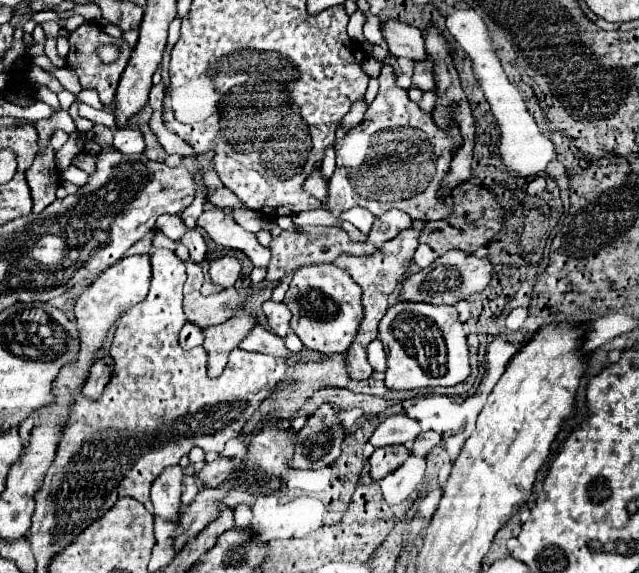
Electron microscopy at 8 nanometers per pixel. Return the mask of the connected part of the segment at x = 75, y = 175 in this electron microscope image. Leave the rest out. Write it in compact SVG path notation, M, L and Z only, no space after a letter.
M70 165L70 167L68 167L68 171L62 175L62 179L70 181L70 183L74 183L74 185L78 185L78 187L84 187L84 185L86 185L86 181L88 181L88 175L86 175L82 169L78 169L78 167Z

